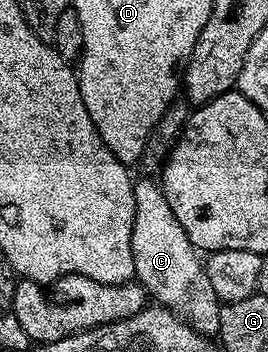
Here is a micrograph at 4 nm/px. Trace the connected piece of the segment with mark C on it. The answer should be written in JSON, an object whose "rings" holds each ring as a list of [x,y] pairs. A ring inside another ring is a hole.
{"rings":[[[141,178],[133,182],[135,213],[131,251],[134,255],[135,280],[157,304],[179,314],[204,336],[217,336],[222,303],[217,299],[205,273],[201,256],[196,246],[190,243],[178,219],[175,219],[163,188],[157,182],[154,184],[153,178]]]}

